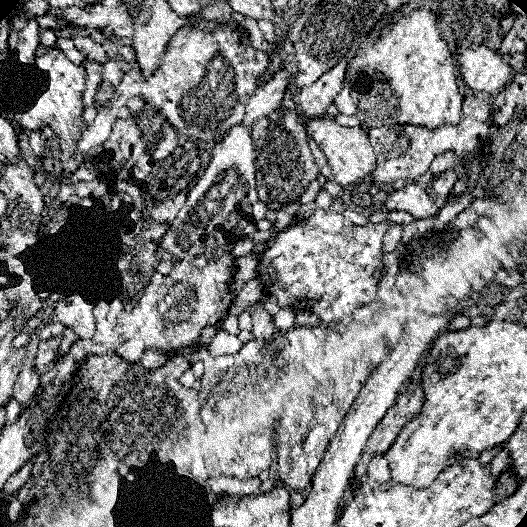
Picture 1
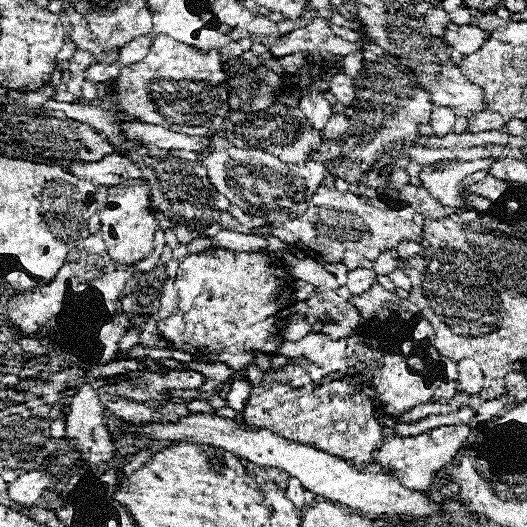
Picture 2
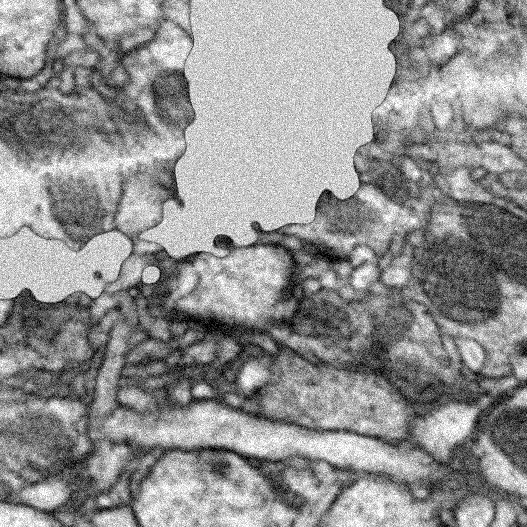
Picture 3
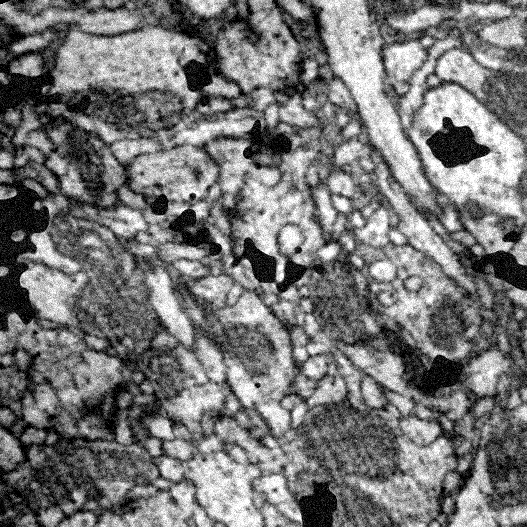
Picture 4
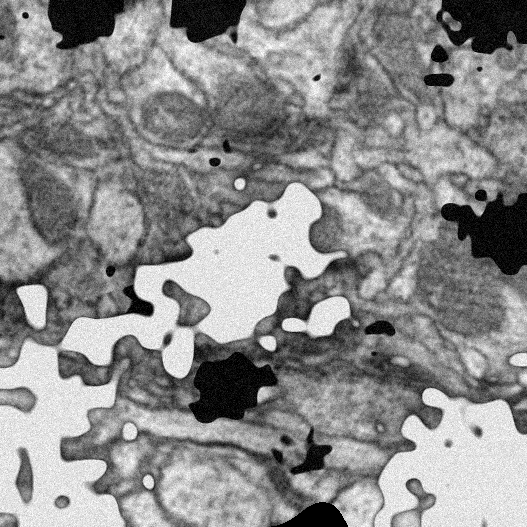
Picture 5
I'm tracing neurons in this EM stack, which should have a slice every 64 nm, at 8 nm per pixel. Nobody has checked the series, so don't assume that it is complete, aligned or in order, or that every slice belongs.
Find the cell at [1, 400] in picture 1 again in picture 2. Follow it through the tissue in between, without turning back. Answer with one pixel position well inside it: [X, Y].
[508, 169]

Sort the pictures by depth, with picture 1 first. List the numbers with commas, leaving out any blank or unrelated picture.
1, 2, 3, 5, 4

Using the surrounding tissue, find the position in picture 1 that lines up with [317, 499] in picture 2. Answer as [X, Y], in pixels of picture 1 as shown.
[354, 485]

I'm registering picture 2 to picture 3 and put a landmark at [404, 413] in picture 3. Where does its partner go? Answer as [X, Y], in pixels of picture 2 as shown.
[380, 432]

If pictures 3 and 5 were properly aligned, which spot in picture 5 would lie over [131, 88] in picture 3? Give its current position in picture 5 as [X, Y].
[125, 104]

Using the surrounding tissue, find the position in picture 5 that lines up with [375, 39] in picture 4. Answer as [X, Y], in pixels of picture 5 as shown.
[100, 439]

